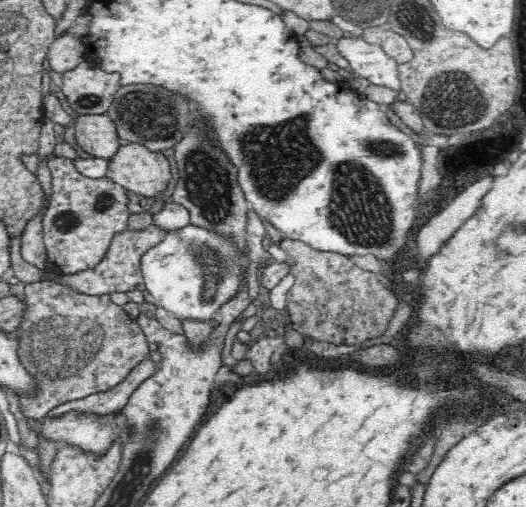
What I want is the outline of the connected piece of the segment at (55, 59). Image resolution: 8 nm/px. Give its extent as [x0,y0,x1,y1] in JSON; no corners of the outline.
[46,34,85,73]

